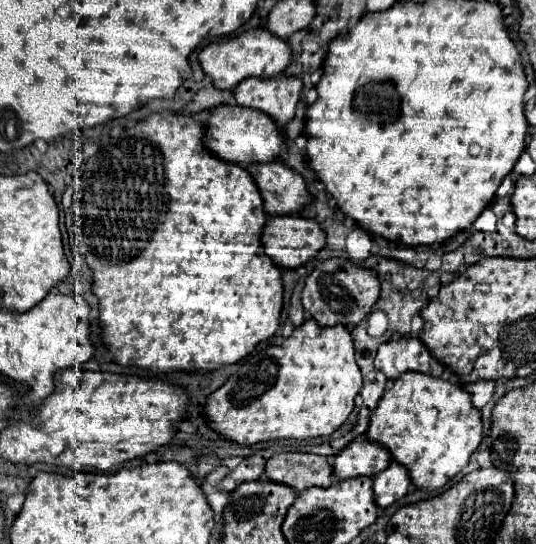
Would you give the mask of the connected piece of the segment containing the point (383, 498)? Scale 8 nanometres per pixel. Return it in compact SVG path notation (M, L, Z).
M391 463L385 471L373 477L373 497L379 507L389 507L399 501L409 489L409 473L399 463Z

